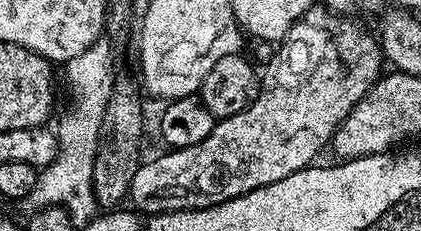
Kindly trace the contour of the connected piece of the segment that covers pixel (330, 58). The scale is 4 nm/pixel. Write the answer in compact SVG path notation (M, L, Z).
M308 19L301 20L288 30L280 47L281 49L276 53L276 58L268 65L268 73L272 76L272 82L269 83L268 90L261 97L257 96L248 108L232 117L217 120L213 124L210 135L206 139L202 139L197 145L173 148L171 150L173 153L164 153L161 157L154 158L153 161L150 159L141 164L139 171L134 175L130 190L130 201L137 205L137 207L135 206L137 210L145 209L145 214L159 215L185 209L208 209L211 205L221 205L230 199L240 197L244 193L254 191L258 187L269 185L278 179L286 179L286 175L297 173L300 169L309 168L315 162L312 160L319 155L320 148L323 145L325 148L331 142L332 136L336 134L336 128L346 119L346 115L350 115L352 108L372 90L373 85L376 84L382 73L382 70L380 70L380 61L382 62L381 42L379 40L376 42L366 30L359 29L356 25L347 25L344 21L316 21L311 25Z

